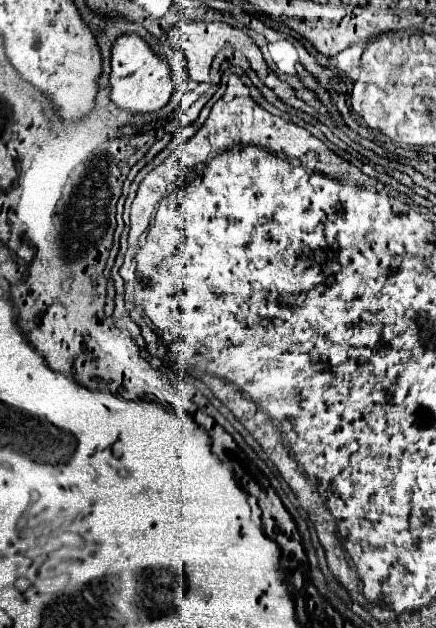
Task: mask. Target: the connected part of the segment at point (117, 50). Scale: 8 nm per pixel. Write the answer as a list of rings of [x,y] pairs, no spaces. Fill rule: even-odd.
[[[123,34],[119,36],[115,42],[113,42],[113,48],[111,48],[111,100],[121,106],[123,110],[129,110],[129,112],[155,112],[159,110],[161,106],[165,106],[171,98],[171,92],[173,92],[173,84],[171,84],[171,64],[161,58],[159,54],[155,54],[151,50],[151,46],[139,38],[137,34]]]

